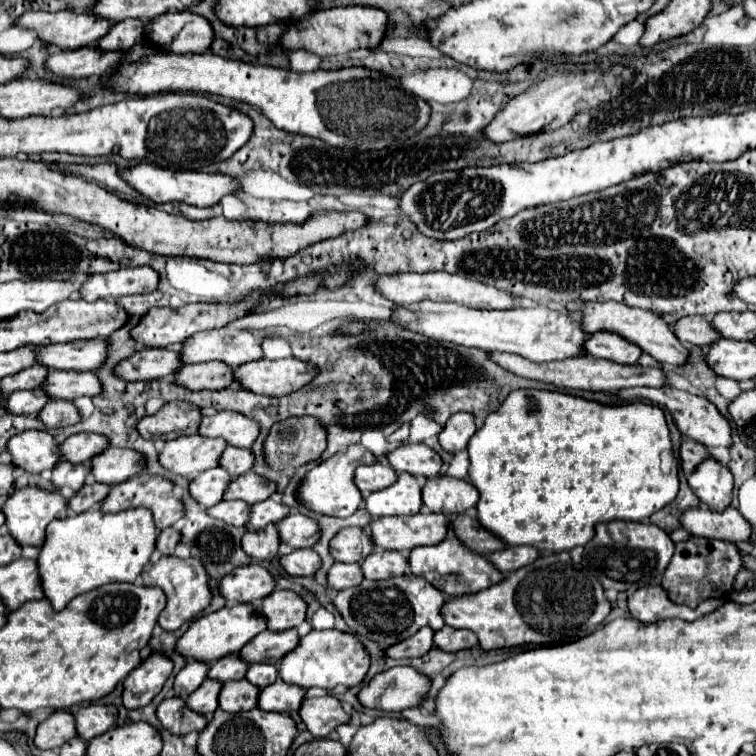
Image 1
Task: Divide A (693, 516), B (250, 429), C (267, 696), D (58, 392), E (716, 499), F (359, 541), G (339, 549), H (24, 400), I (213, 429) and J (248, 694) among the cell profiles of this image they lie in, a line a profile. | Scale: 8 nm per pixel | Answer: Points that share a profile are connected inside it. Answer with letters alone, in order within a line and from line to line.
A
B I
C
D
E
F G
H
J

